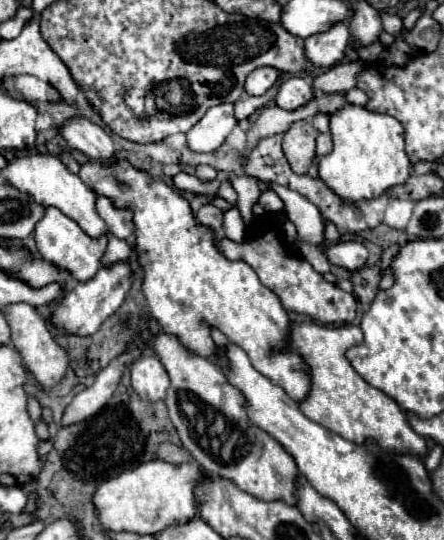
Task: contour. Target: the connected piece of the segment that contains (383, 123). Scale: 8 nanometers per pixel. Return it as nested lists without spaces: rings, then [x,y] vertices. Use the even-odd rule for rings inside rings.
[[[345,106],[331,116],[329,122],[333,136],[333,150],[319,160],[319,178],[353,204],[359,200],[373,200],[385,194],[391,186],[405,184],[411,176],[411,160],[405,152],[403,126],[389,114],[369,112],[361,106]]]

